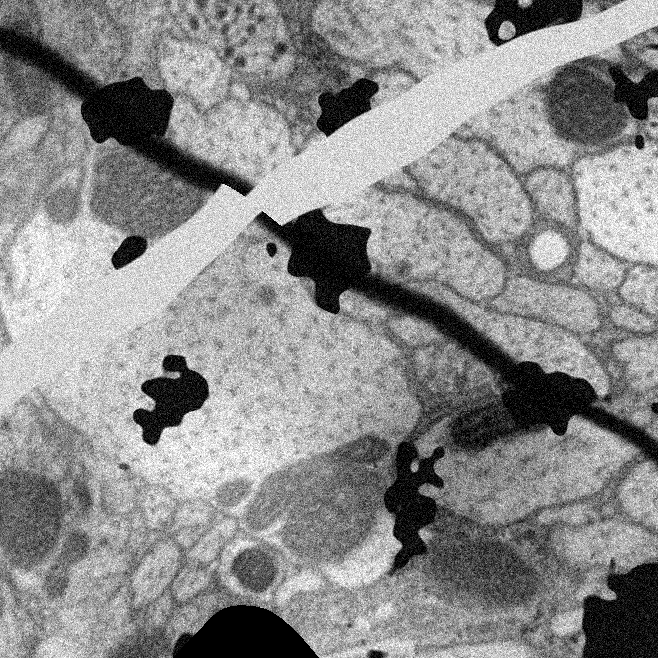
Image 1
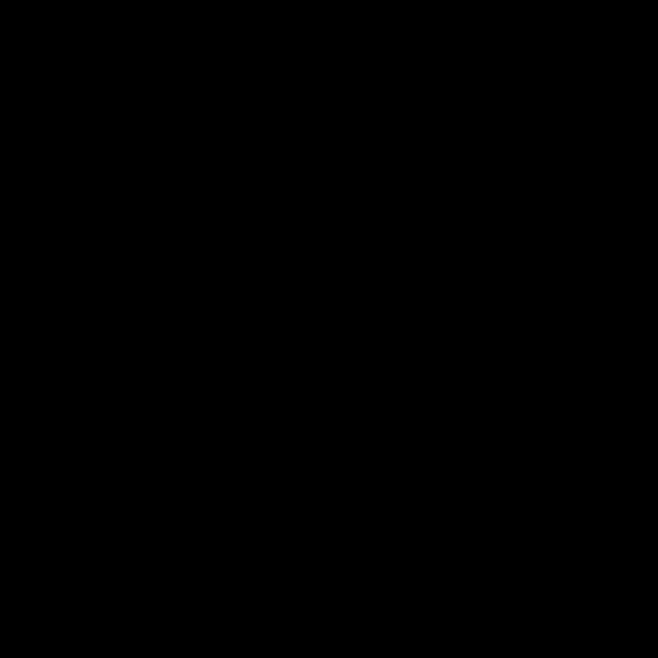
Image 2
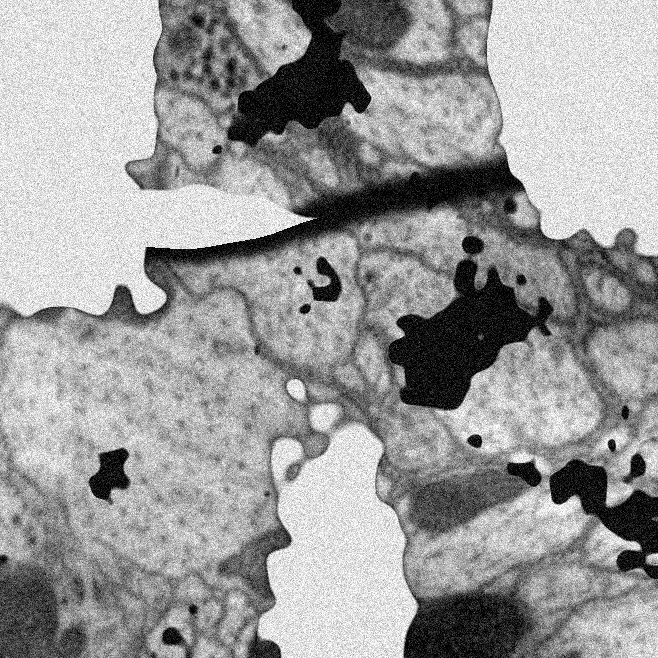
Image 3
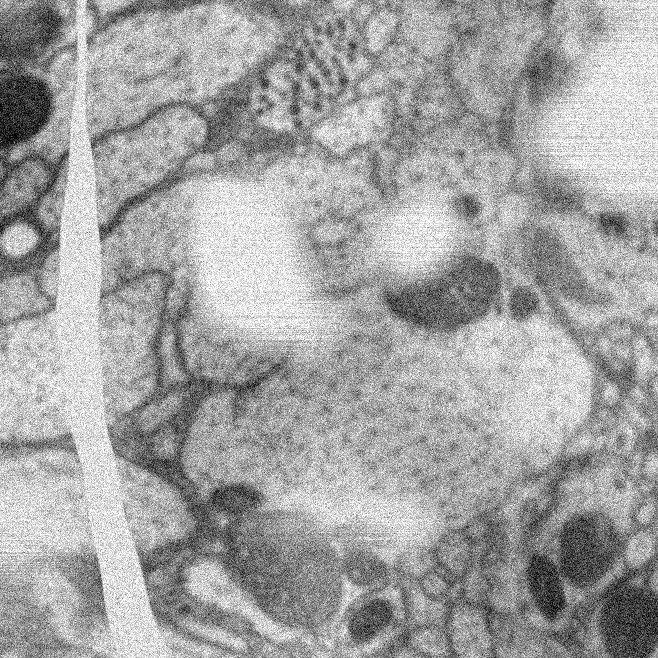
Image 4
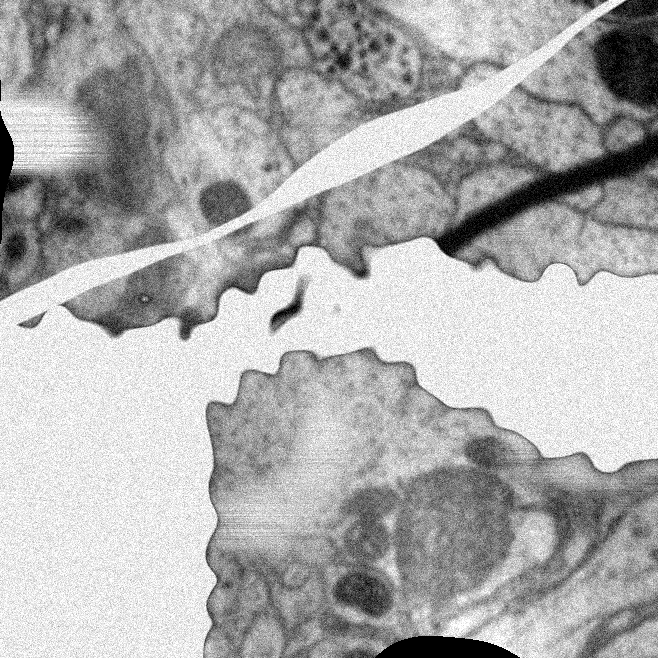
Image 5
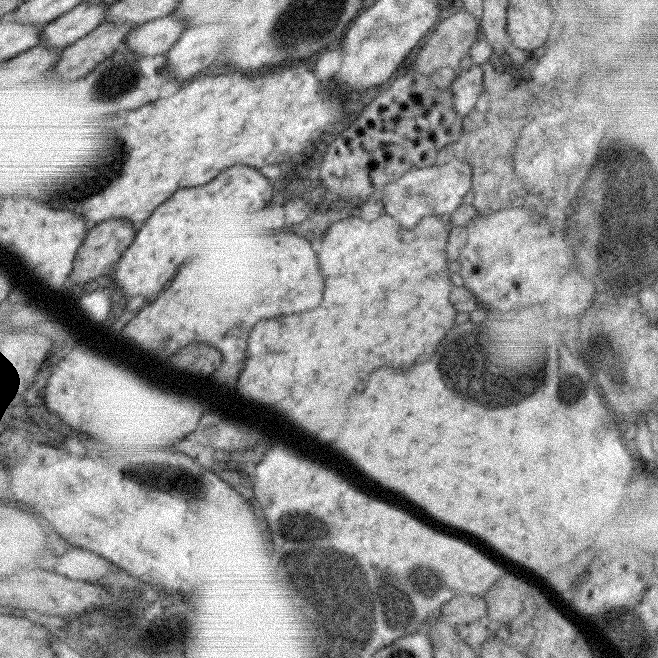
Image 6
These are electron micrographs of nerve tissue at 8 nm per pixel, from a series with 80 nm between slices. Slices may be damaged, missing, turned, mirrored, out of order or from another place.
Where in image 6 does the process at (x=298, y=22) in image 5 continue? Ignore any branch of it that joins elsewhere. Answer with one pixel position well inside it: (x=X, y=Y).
(x=466, y=88)

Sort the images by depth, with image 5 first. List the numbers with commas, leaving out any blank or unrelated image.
5, 4, 6, 1, 3

